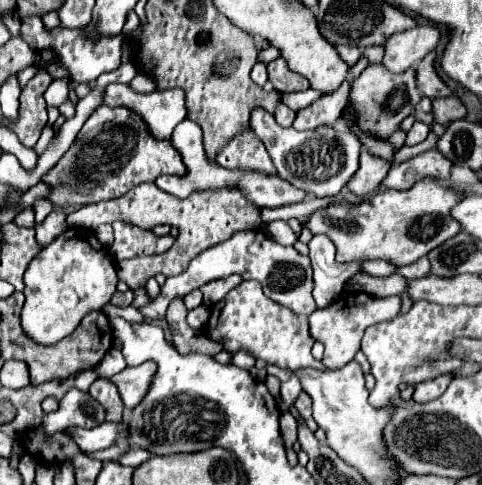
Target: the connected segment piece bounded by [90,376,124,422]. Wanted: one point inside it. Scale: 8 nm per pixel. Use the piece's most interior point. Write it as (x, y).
(102, 390)

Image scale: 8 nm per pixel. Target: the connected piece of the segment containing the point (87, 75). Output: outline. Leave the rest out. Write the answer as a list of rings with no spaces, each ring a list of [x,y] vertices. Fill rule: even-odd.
[[[28,16],[20,20],[20,36],[24,38],[24,42],[34,48],[34,52],[44,52],[44,50],[52,50],[58,56],[58,62],[70,72],[70,78],[74,78],[76,84],[86,82],[86,84],[94,84],[94,80],[102,74],[102,72],[110,72],[116,70],[120,66],[120,46],[124,36],[90,36],[86,32],[86,28],[78,28],[78,30],[70,30],[70,28],[52,28],[48,30],[42,22],[40,16]]]

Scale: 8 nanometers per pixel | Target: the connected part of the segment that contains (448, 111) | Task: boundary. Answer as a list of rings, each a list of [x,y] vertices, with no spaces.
[[[458,96],[438,98],[438,100],[434,100],[434,118],[436,118],[436,122],[448,126],[454,120],[466,118],[466,106]]]

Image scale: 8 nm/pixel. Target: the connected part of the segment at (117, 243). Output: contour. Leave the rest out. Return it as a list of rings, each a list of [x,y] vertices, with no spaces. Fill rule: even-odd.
[[[114,222],[114,244],[110,248],[112,256],[116,260],[134,258],[134,256],[150,256],[150,254],[162,254],[174,244],[174,236],[164,234],[156,236],[152,230],[144,230],[126,222]]]

